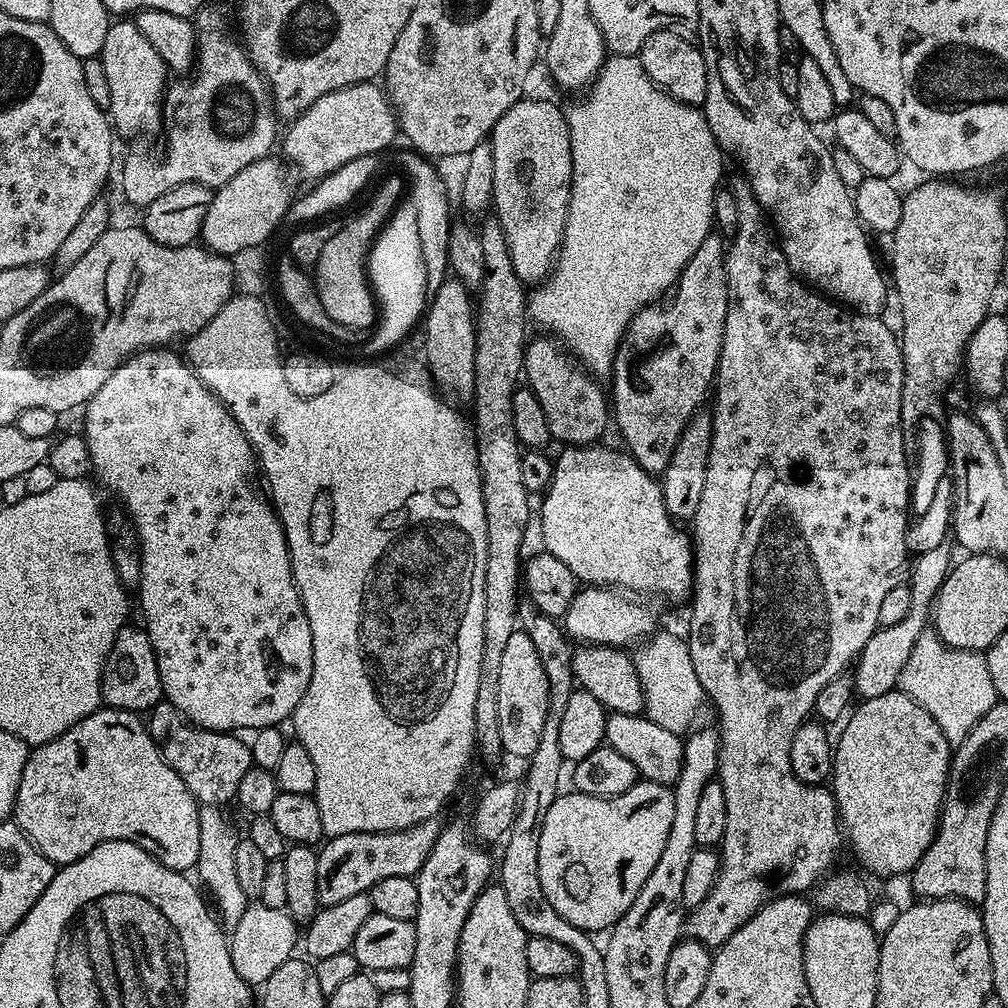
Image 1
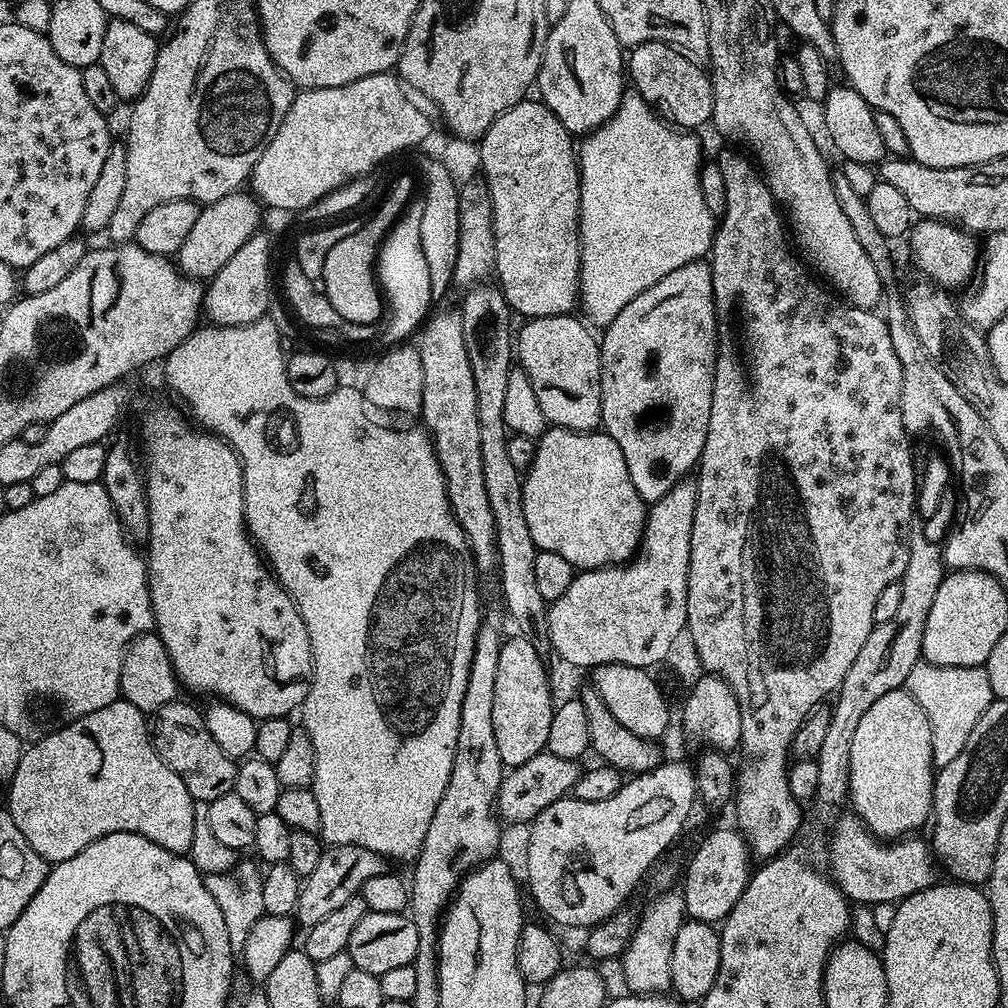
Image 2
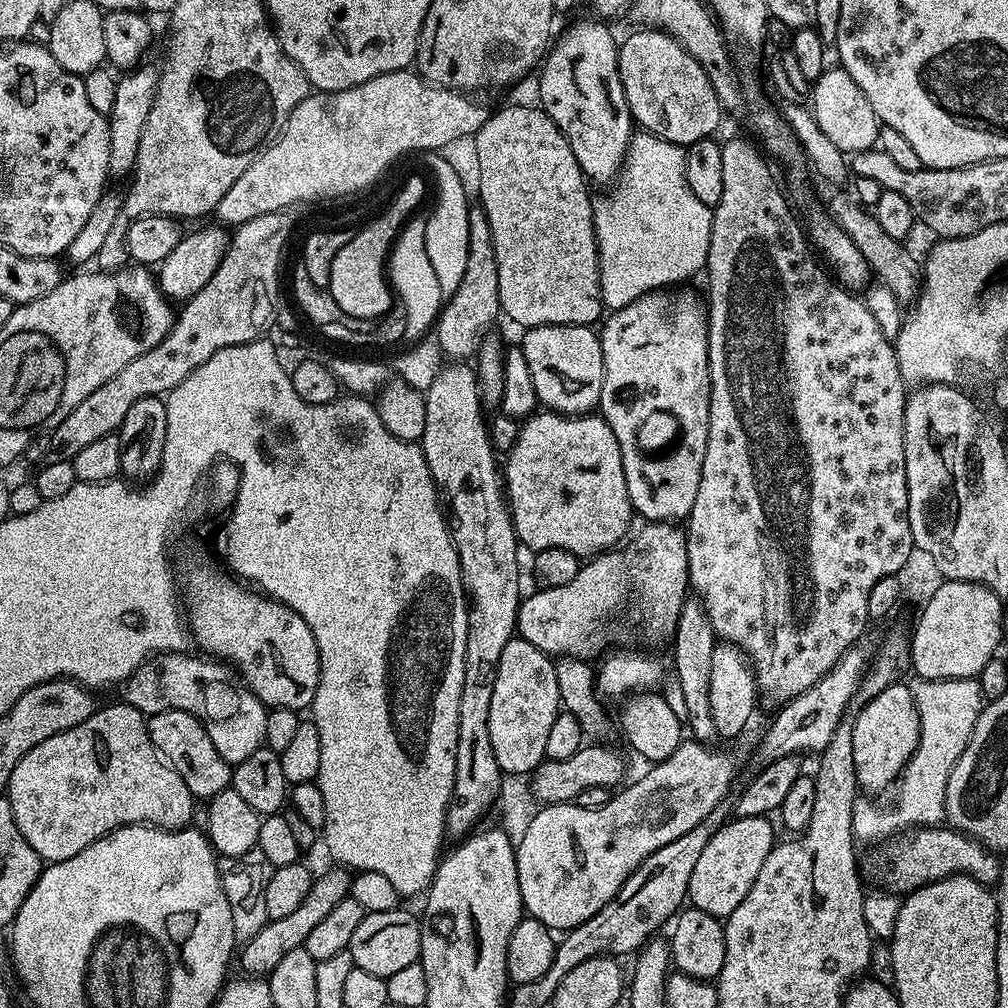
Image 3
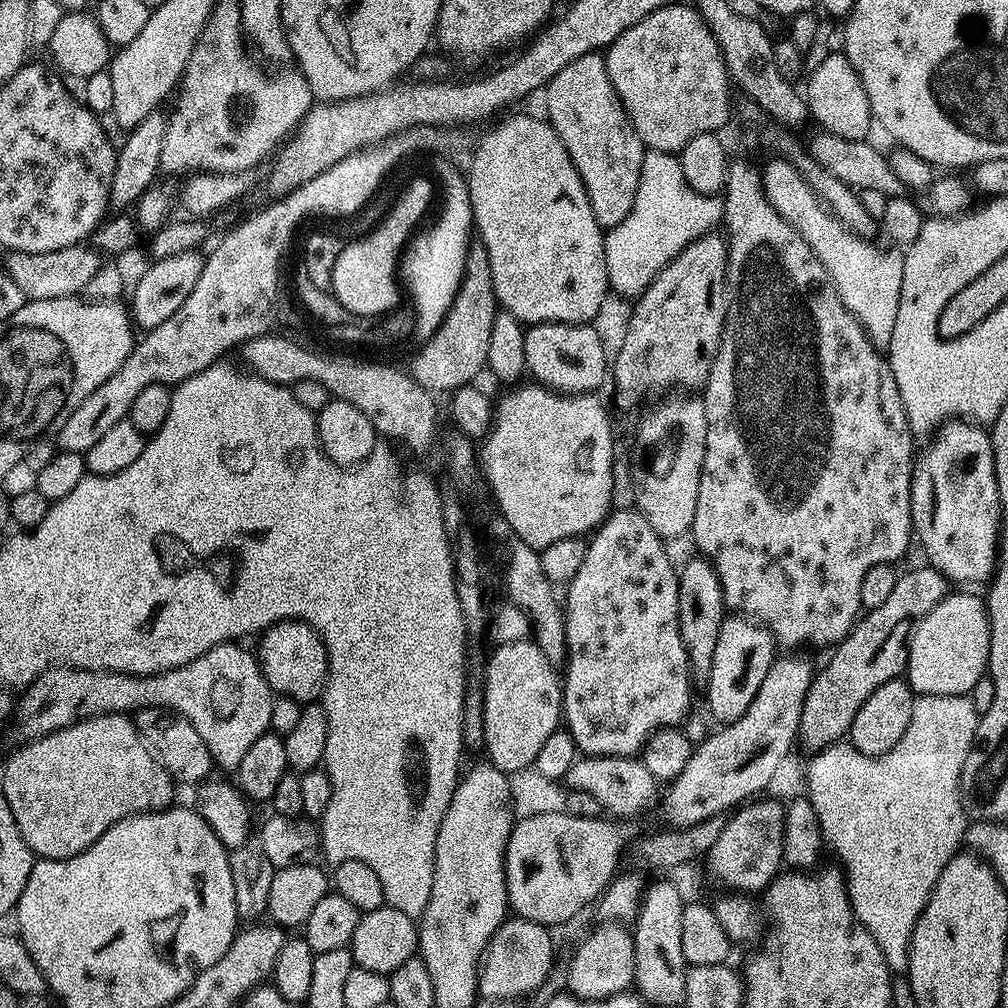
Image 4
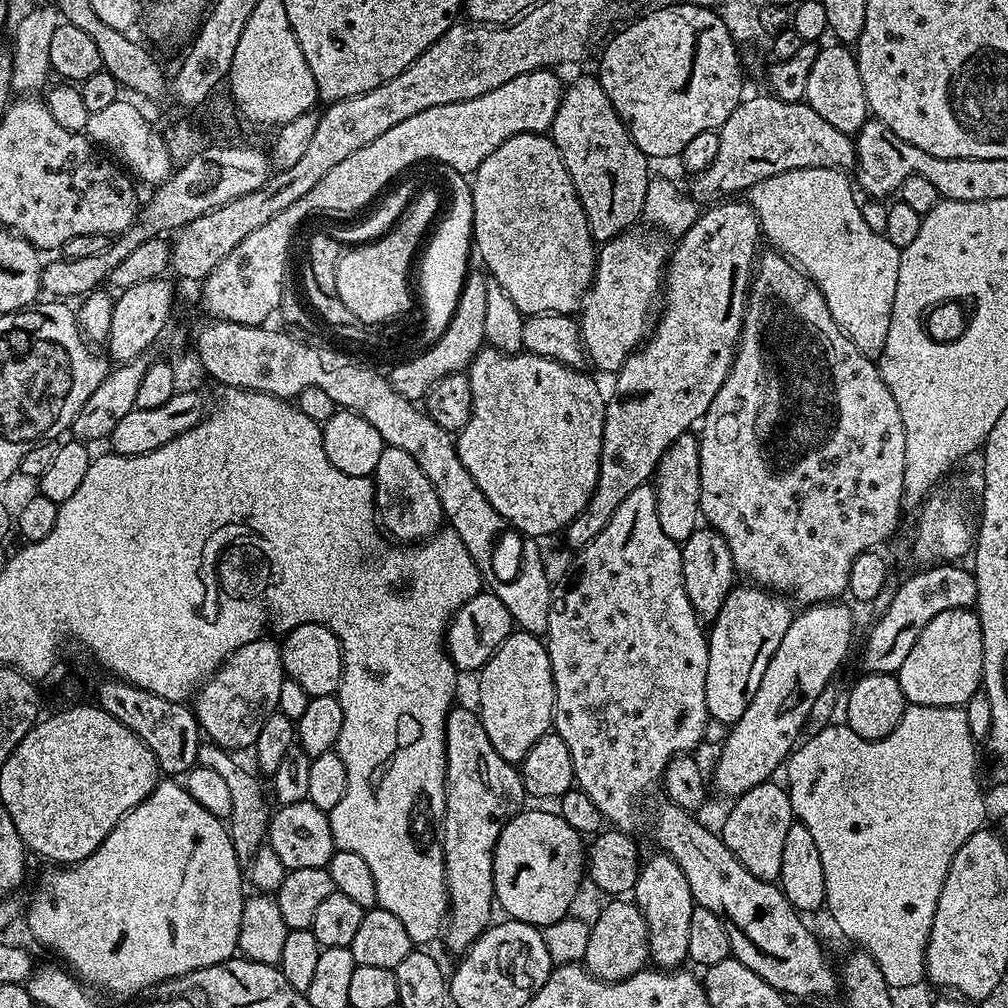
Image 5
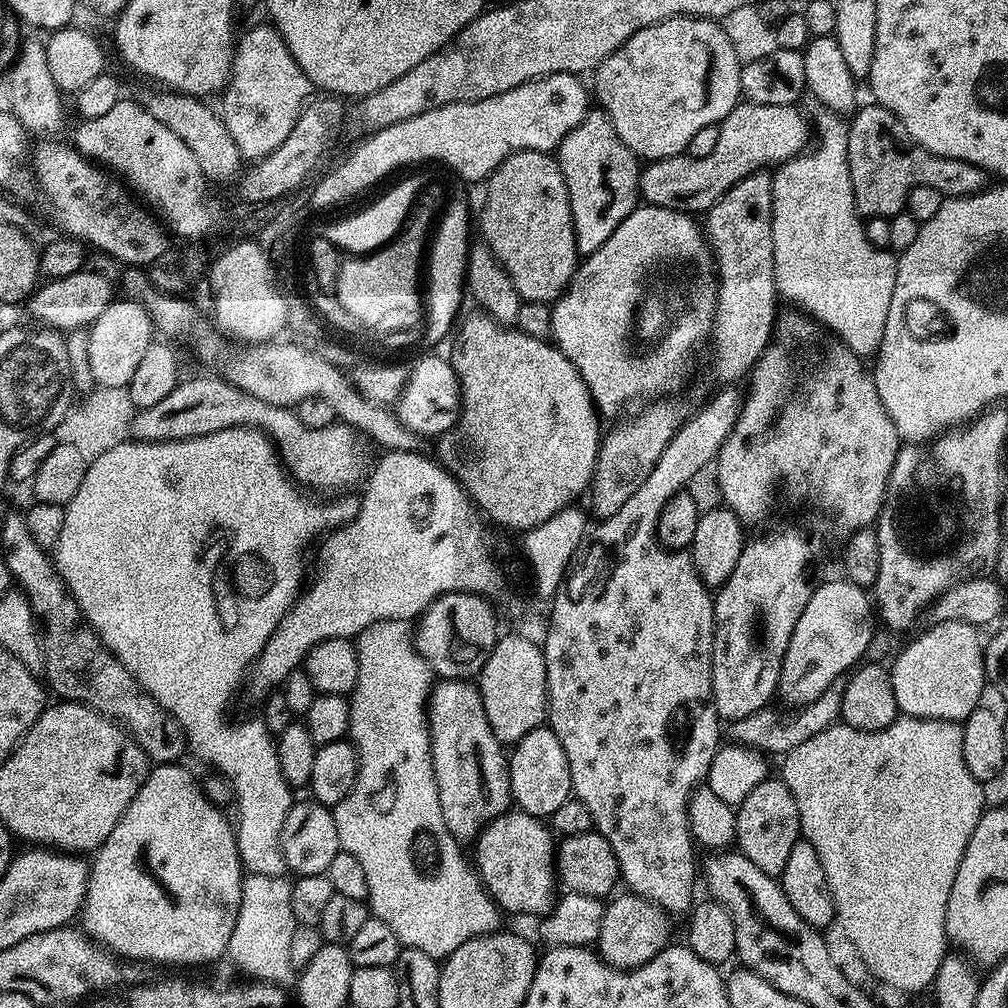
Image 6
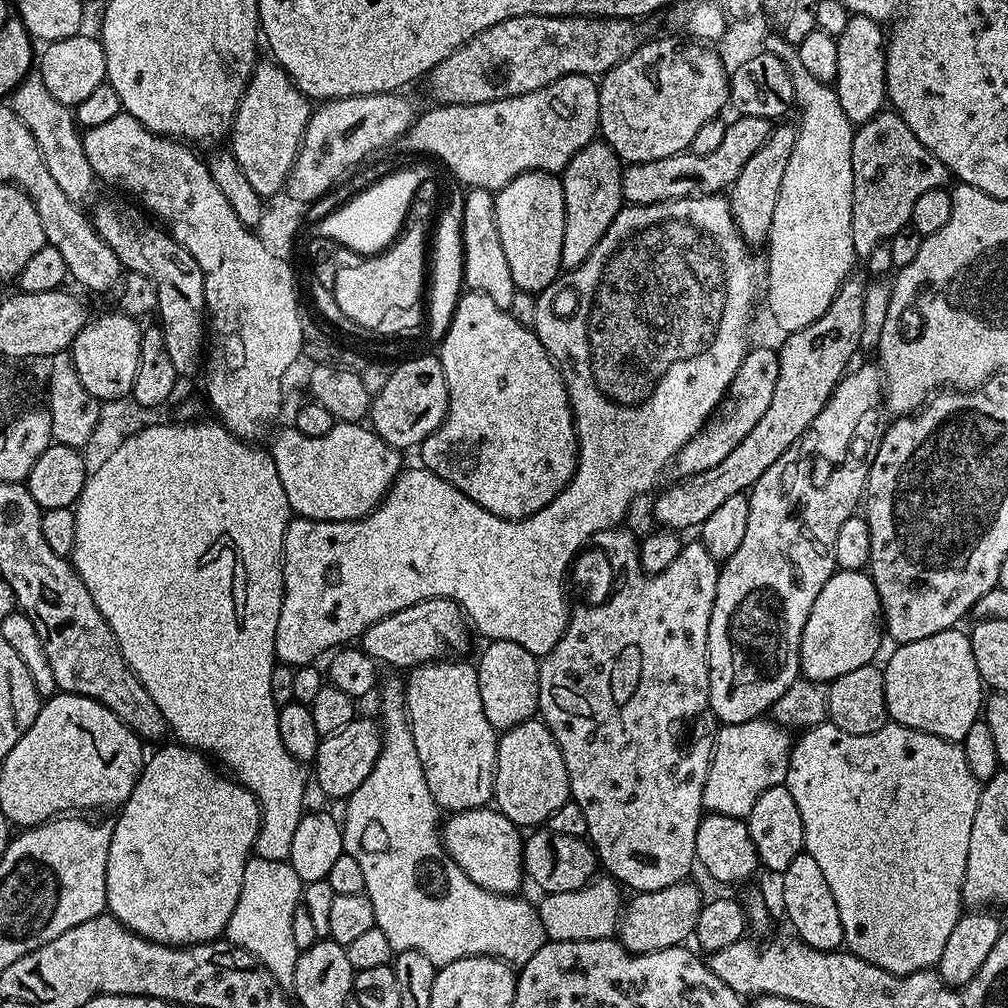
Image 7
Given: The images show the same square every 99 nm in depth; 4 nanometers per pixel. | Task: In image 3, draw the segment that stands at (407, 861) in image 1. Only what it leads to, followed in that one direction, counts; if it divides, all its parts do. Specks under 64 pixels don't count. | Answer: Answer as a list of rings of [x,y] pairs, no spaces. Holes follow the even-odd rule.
[[[332,866],[329,872],[324,872],[321,876],[319,873],[313,879],[306,898],[302,898],[302,906],[298,906],[298,910],[292,911],[286,918],[269,920],[258,934],[242,944],[240,964],[248,971],[245,973],[252,978],[267,977],[274,970],[274,966],[282,962],[283,956],[290,954],[290,950],[302,948],[310,930],[314,930],[314,926],[318,926],[318,922],[322,922],[322,918],[326,918],[326,914],[330,914],[330,910],[334,910],[338,902],[349,899],[352,877],[353,873],[343,866]]]

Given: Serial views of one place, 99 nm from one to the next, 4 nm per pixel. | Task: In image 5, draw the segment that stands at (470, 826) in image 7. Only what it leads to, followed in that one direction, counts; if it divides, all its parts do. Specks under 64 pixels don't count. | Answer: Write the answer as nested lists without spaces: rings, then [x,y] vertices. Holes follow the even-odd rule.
[[[522,810],[502,830],[494,850],[494,890],[495,903],[504,907],[503,915],[527,924],[535,924],[543,929],[548,924],[558,922],[573,911],[576,891],[580,888],[580,879],[586,876],[586,840],[574,826],[567,824],[560,813],[548,813],[541,810]]]

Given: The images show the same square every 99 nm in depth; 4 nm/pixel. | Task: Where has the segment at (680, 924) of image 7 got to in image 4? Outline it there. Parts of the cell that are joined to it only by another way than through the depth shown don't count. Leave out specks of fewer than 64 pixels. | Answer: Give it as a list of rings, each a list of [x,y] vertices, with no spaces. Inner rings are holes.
[[[604,922],[599,925],[580,945],[568,964],[568,988],[571,995],[580,1000],[605,1000],[611,996],[617,996],[619,992],[628,992],[634,984],[634,942],[632,932],[623,923]]]

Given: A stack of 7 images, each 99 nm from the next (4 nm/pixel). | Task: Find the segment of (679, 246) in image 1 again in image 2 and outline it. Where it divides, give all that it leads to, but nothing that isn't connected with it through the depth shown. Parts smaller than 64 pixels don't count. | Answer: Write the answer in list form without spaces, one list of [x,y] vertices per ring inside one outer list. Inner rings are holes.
[[[625,94],[618,110],[600,128],[587,133],[578,144],[578,171],[580,173],[580,298],[579,307],[584,307],[583,315],[593,325],[607,326],[642,290],[650,290],[654,282],[666,278],[670,270],[678,270],[678,266],[686,266],[695,260],[704,260],[712,251],[712,237],[716,235],[717,217],[710,214],[706,202],[702,202],[700,189],[700,174],[702,159],[700,160],[699,135],[688,130],[677,130],[669,124],[656,109],[651,108],[641,96]]]

